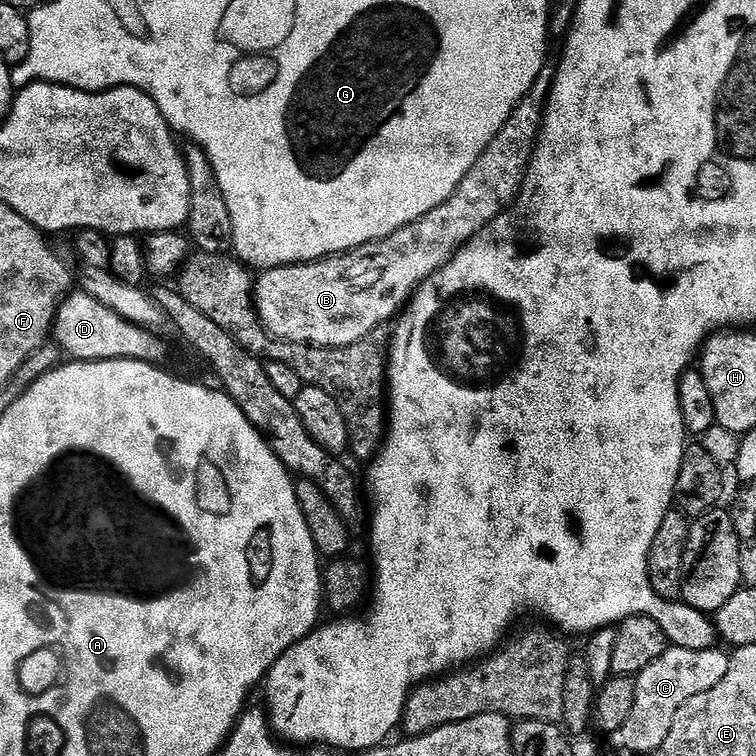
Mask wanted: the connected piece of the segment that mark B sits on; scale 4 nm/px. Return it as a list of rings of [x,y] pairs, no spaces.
[[[536,94],[529,95],[528,99],[513,112],[512,117],[508,119],[504,129],[496,136],[496,141],[484,151],[482,158],[477,162],[476,167],[472,169],[471,174],[460,183],[460,188],[457,190],[456,195],[442,206],[430,210],[430,214],[426,214],[418,222],[414,222],[410,226],[398,230],[394,235],[388,236],[385,240],[375,240],[372,244],[364,244],[360,248],[355,248],[349,252],[342,252],[339,256],[325,256],[322,260],[311,260],[309,264],[284,264],[280,268],[268,268],[267,270],[264,270],[264,273],[262,273],[261,276],[258,276],[258,279],[255,281],[254,295],[256,297],[256,307],[259,311],[259,317],[263,321],[264,326],[271,332],[271,335],[284,342],[307,344],[313,348],[345,348],[351,344],[357,344],[359,340],[367,340],[369,336],[373,335],[377,330],[380,330],[376,328],[382,327],[388,319],[391,321],[393,317],[407,305],[408,301],[412,299],[413,294],[421,284],[426,283],[426,281],[428,281],[442,265],[449,264],[452,259],[456,257],[456,253],[459,252],[464,245],[477,239],[477,237],[487,229],[484,228],[487,224],[494,223],[495,220],[519,198],[520,191],[524,188],[524,179],[526,179],[527,176],[529,179],[530,169],[533,167],[534,157],[537,154],[538,145],[542,140],[545,113],[545,101],[540,101],[539,98],[536,97]]]

